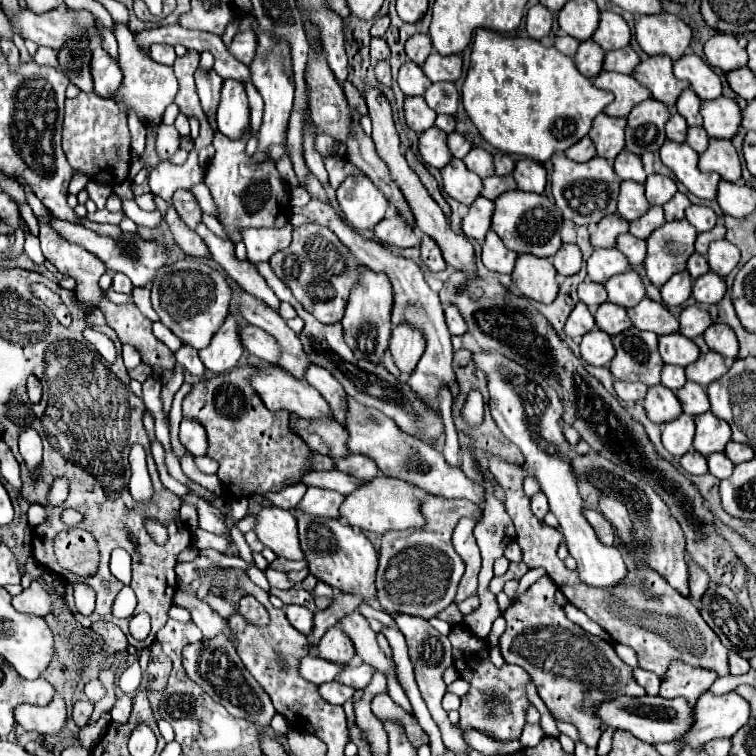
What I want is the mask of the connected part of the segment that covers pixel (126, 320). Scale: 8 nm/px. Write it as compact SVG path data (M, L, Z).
M103 298L99 310L105 314L107 324L117 332L121 342L127 342L139 350L141 360L147 366L161 366L167 370L173 368L173 352L153 336L153 322L145 318L133 302L117 306Z

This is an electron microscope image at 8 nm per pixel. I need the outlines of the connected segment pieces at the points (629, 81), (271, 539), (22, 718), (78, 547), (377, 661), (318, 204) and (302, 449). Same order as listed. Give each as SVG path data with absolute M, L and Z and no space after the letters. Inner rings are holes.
M601 72L593 84L597 88L609 90L615 94L615 100L605 108L605 114L609 116L629 116L629 112L641 104L643 100L651 98L651 92L641 86L633 76L619 74L619 72Z
M265 508L257 514L255 534L259 540L271 548L277 556L287 560L303 560L303 550L297 538L297 520L291 510L283 508Z
M55 694L53 702L45 708L21 704L19 710L15 710L15 720L27 732L37 732L41 736L57 736L67 726L65 702L59 694Z
M71 528L57 534L55 558L63 568L85 578L95 574L100 554L95 538L87 530Z
M357 610L343 616L339 620L339 624L341 624L343 632L353 640L353 644L357 648L357 654L361 656L361 660L365 664L371 664L373 668L377 668L383 674L395 672L395 662L379 650L375 632L369 628L369 622Z
M311 198L311 202L309 202L302 211L293 211L293 215L291 215L289 221L293 226L305 224L305 222L313 222L313 224L331 228L331 232L335 232L335 234L339 236L339 240L355 254L355 258L357 258L361 264L371 266L371 270L375 270L375 272L385 272L385 274L387 274L387 278L389 278L389 282L391 282L391 286L393 286L393 312L391 312L391 322L393 322L393 326L395 326L395 324L401 324L401 322L409 322L409 324L413 324L413 326L417 326L419 330L423 330L425 340L427 340L427 350L425 350L423 358L419 360L415 372L411 374L411 378L409 378L407 382L409 382L409 386L411 386L427 404L433 404L433 406L435 406L435 398L437 398L439 386L441 386L443 382L449 386L449 382L455 380L455 374L453 374L453 368L451 368L453 346L451 346L451 334L449 334L447 324L445 324L441 300L439 300L439 296L427 286L421 268L419 268L413 260L395 254L389 246L383 246L383 244L377 242L377 240L371 240L371 238L365 238L365 236L357 234L351 226L347 226L347 222L343 222L343 218L337 214L337 210L335 210L329 202L323 202L323 200L319 200L319 198Z
M251 364L235 366L227 374L199 380L183 400L183 418L193 418L207 432L207 456L219 462L219 480L229 490L237 490L241 498L279 492L285 488L285 480L299 482L299 474L307 470L311 456L307 444L293 432L289 412L267 410L259 394L251 388L249 378L257 372L259 368Z

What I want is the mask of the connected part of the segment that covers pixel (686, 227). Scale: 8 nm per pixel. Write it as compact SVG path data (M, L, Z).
M687 220L667 222L665 226L657 228L657 230L647 238L645 270L647 270L649 280L651 280L657 288L661 288L673 274L685 270L689 256L695 252L695 238L697 238L697 230L695 230Z

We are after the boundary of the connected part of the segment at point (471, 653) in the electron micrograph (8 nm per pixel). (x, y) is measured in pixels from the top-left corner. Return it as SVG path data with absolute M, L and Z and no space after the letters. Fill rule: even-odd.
M463 622L455 624L451 628L449 640L453 644L453 658L455 658L453 664L459 672L459 676L469 682L469 692L461 698L459 728L461 730L475 728L497 742L517 740L525 726L527 708L531 706L531 702L527 698L527 684L531 682L529 674L521 666L507 664L507 662L501 668L495 668L489 660L487 640L471 634L471 630ZM461 662L463 662L463 668L461 668Z

